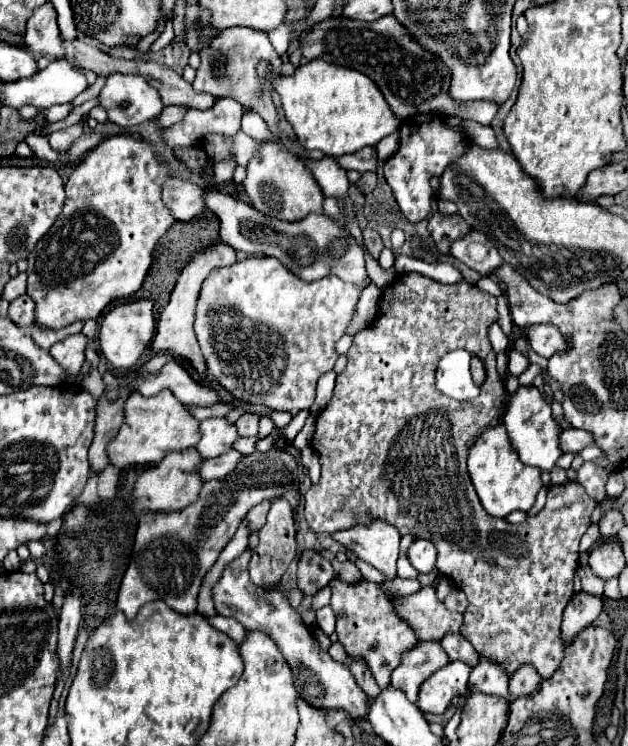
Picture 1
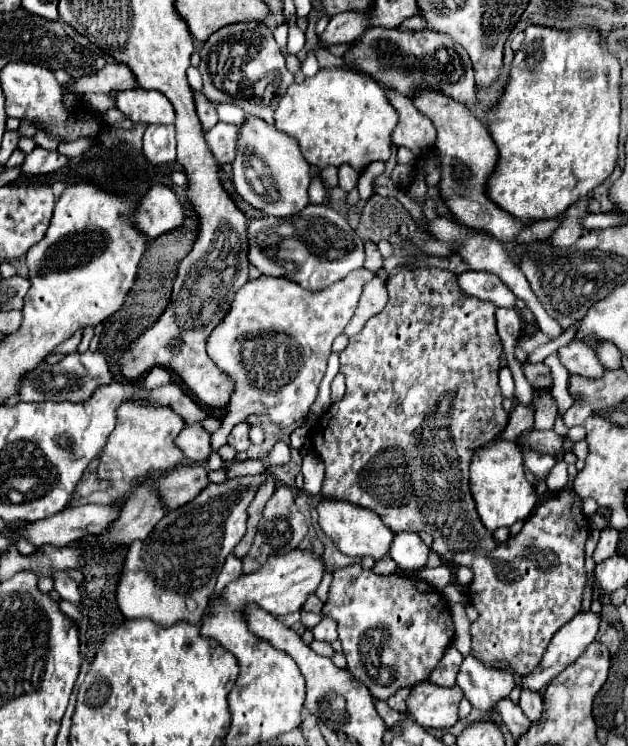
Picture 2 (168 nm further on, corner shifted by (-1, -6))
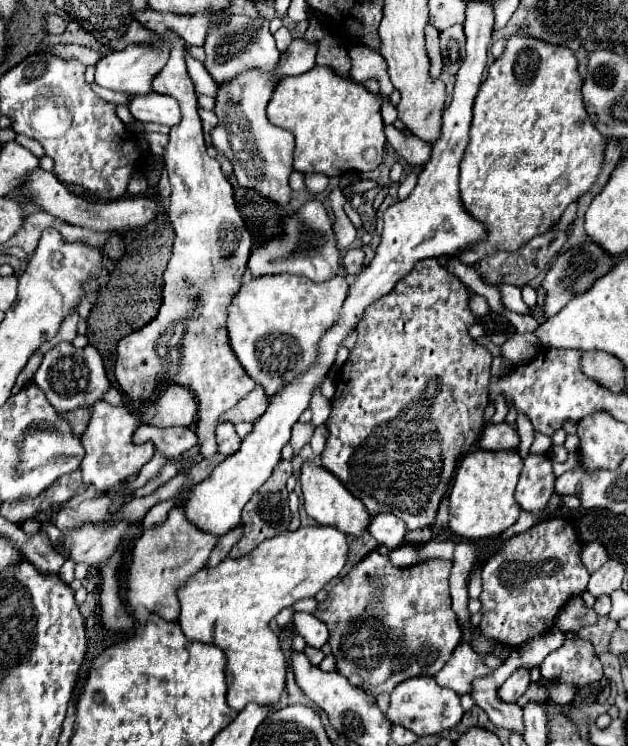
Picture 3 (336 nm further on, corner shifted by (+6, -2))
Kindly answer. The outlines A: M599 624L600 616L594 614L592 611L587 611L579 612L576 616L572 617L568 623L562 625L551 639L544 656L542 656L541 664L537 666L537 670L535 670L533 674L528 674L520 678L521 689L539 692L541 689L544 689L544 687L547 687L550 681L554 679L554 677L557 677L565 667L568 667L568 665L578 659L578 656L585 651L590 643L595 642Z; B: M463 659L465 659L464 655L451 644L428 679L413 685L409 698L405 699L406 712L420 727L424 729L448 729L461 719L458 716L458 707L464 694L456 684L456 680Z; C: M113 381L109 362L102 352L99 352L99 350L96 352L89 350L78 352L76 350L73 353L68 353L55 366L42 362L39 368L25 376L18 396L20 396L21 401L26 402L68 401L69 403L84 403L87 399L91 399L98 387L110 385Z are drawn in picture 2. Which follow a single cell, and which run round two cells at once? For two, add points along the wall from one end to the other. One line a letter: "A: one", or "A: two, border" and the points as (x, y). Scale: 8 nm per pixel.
A: one
B: two, border (427, 679), (442, 686), (453, 686), (456, 684)
C: one

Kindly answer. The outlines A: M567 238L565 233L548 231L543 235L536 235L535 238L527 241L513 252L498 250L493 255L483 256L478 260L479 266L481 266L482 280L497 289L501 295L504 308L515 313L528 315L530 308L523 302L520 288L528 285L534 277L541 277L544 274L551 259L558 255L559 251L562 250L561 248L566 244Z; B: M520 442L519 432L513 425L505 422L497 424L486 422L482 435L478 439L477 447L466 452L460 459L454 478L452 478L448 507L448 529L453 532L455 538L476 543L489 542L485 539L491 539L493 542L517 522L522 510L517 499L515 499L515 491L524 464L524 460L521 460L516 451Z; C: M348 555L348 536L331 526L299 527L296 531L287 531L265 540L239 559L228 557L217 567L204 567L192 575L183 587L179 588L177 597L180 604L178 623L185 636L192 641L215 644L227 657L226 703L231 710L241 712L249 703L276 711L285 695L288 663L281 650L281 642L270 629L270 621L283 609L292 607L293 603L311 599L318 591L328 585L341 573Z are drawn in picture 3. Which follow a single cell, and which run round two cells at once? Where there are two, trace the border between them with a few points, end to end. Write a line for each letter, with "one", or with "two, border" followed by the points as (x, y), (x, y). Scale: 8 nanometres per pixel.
A: two, border (491, 284), (510, 283), (515, 284), (519, 288)
B: two, border (477, 447), (492, 450), (515, 450)
C: one

